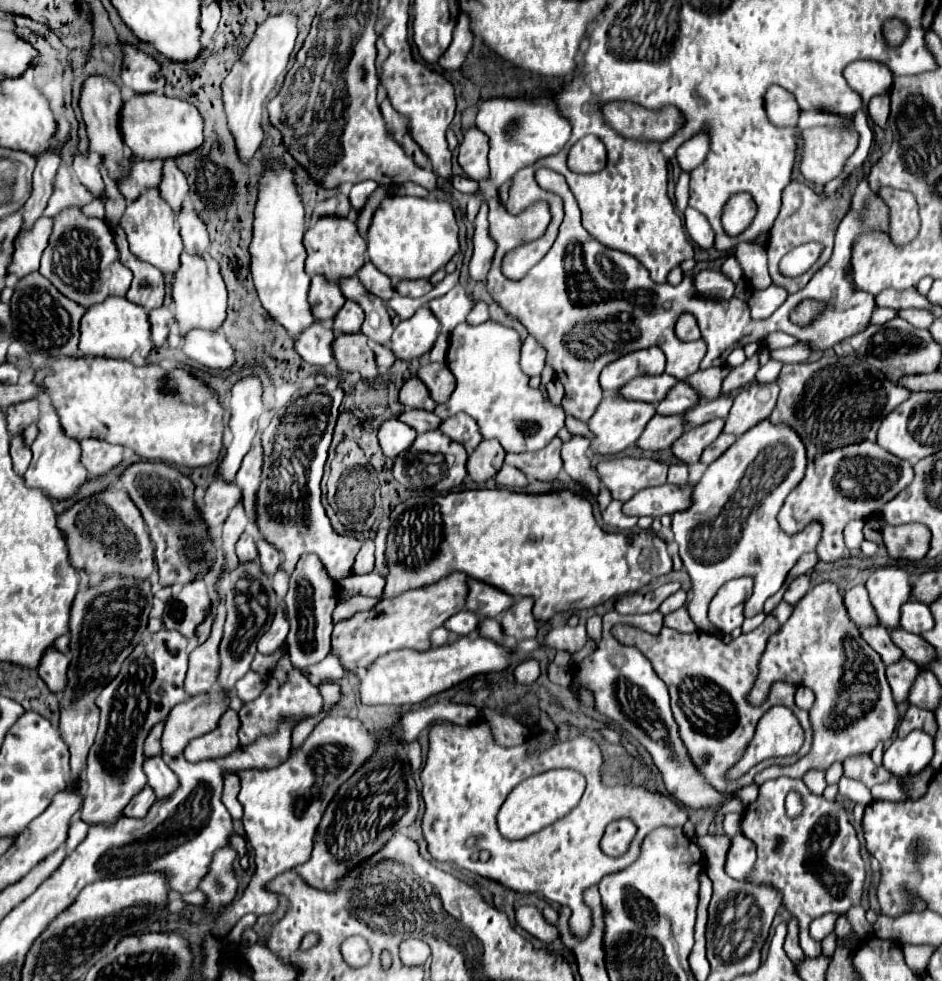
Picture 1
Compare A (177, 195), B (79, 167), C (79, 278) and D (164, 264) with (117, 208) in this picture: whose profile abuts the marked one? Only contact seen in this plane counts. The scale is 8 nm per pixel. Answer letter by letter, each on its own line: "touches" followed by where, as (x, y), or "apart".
A: apart
B: touches (101, 178)
C: touches (108, 223)
D: touches (123, 213)

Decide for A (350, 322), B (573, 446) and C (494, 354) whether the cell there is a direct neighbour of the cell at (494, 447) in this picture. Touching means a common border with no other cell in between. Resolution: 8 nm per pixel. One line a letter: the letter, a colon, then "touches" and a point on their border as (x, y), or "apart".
A: apart
B: apart
C: touches (499, 442)

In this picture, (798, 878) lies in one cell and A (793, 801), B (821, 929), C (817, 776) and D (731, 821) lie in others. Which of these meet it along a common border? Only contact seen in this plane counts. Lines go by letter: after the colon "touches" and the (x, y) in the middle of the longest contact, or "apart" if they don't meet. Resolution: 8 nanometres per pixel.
A: touches (802, 802)
B: touches (814, 919)
C: touches (810, 789)
D: touches (740, 822)

